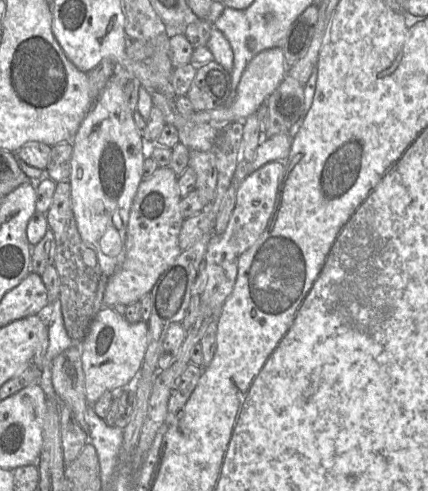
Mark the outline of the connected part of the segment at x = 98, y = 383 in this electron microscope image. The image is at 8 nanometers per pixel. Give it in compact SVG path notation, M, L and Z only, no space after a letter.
M103 306L93 317L88 332L79 343L84 372L85 396L92 406L104 393L116 392L138 380L146 349L147 323L130 324L121 315Z

